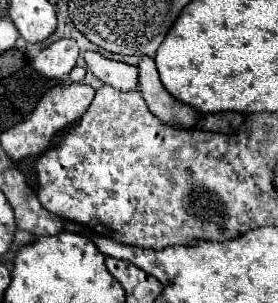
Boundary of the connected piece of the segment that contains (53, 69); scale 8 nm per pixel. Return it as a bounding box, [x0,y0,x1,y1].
[33,38,79,78]

